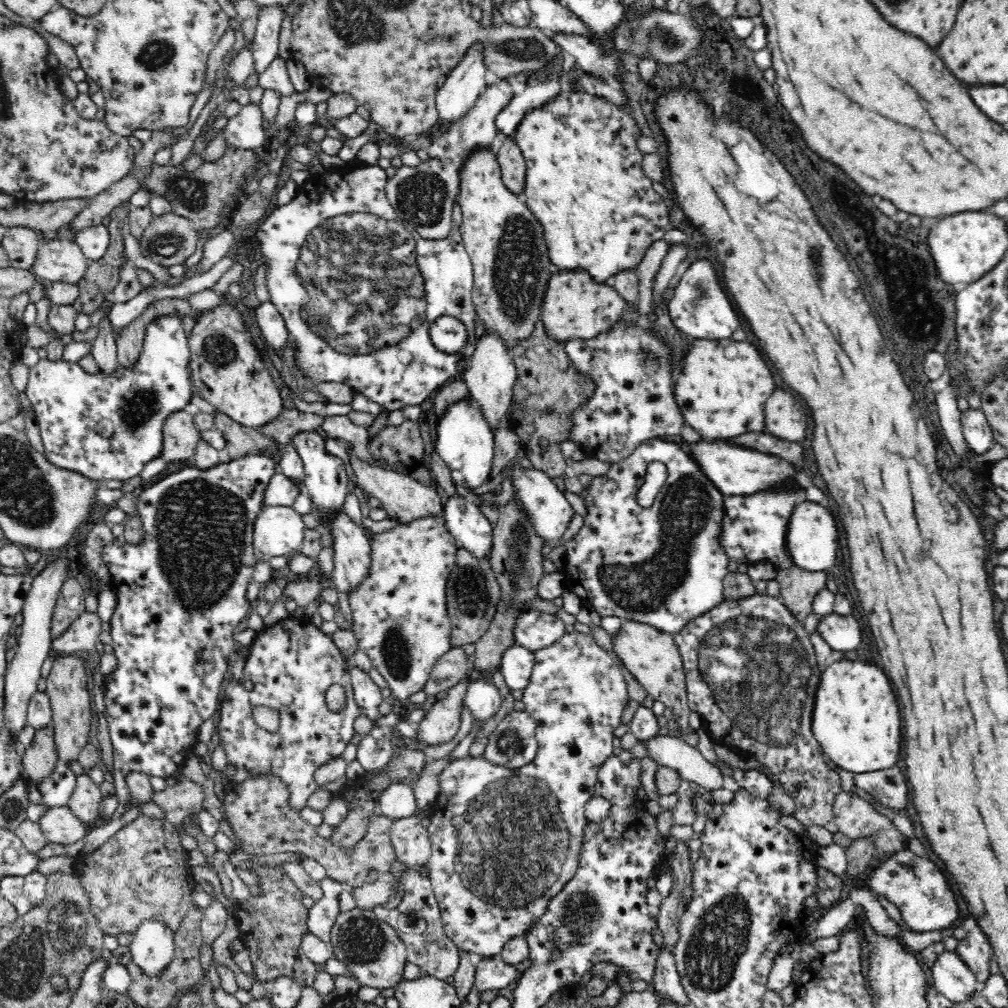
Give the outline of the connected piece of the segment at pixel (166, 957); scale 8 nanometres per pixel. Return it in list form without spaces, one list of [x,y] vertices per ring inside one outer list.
[[[145,920],[128,946],[132,962],[150,977],[159,977],[175,953],[174,932],[158,920]]]

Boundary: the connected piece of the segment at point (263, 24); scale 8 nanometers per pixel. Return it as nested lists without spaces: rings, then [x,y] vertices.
[[[264,7],[258,17],[255,37],[251,42],[253,71],[262,74],[278,55],[280,24],[284,20],[284,7]]]

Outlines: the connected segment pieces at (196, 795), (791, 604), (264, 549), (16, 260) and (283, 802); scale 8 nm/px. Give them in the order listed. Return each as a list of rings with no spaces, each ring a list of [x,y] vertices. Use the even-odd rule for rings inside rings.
[[[186,779],[182,783],[170,782],[162,792],[154,792],[151,802],[164,811],[164,818],[178,826],[187,815],[203,809],[203,800],[202,787]]]
[[[793,565],[779,569],[775,579],[779,582],[782,603],[798,623],[804,624],[812,613],[814,596],[826,586],[826,571],[810,572]]]
[[[262,507],[254,524],[253,547],[257,561],[299,550],[306,532],[302,515],[292,507]]]
[[[8,227],[2,245],[13,268],[32,269],[40,250],[39,236],[36,231],[26,227]]]
[[[269,776],[249,778],[226,791],[234,794],[232,804],[224,806],[226,812],[224,819],[235,836],[235,844],[240,845],[240,848],[235,850],[240,849],[252,857],[267,854],[280,856],[282,852],[299,852],[302,857],[310,856],[317,860],[326,869],[327,877],[348,889],[387,877],[396,860],[390,838],[394,820],[390,817],[375,814],[369,820],[365,837],[354,845],[353,850],[346,852],[330,840],[320,837],[316,833],[315,826],[302,820],[298,812],[293,812],[289,808],[290,792],[288,787],[284,786],[284,782]]]

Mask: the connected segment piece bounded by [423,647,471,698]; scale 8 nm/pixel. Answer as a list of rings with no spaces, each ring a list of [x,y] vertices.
[[[456,647],[436,661],[423,690],[428,696],[435,698],[469,677],[471,673],[468,668],[468,655],[460,647]]]

